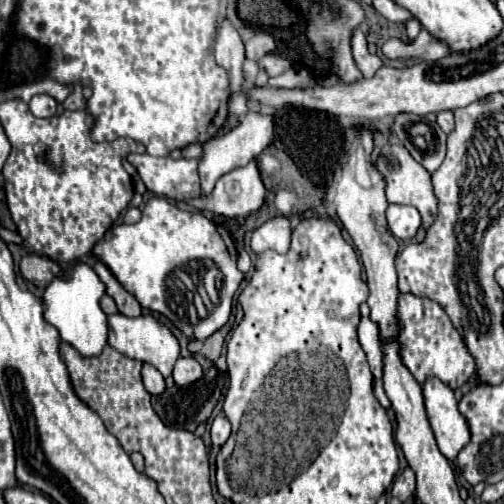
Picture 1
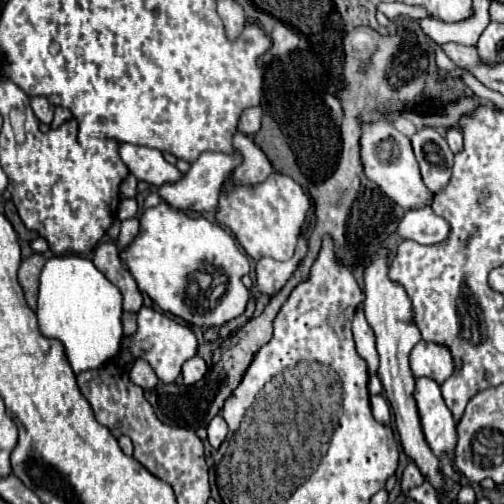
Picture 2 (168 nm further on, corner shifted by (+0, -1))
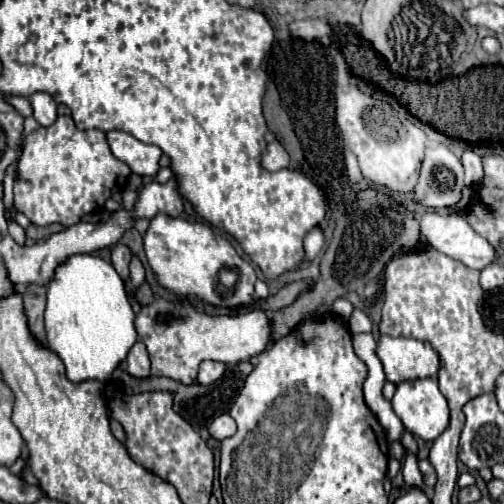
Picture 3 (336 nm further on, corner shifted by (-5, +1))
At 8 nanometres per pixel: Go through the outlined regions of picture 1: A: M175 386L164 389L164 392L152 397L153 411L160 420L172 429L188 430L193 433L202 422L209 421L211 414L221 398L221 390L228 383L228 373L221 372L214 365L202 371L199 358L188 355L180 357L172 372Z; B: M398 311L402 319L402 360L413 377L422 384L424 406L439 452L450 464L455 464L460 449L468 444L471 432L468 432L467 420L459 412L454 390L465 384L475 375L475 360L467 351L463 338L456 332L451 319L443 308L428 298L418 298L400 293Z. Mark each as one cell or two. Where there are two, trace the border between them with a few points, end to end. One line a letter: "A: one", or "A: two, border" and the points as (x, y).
A: two, border (204, 372), (190, 384), (176, 385)
B: two, border (422, 384), (429, 377), (435, 376), (453, 391)

